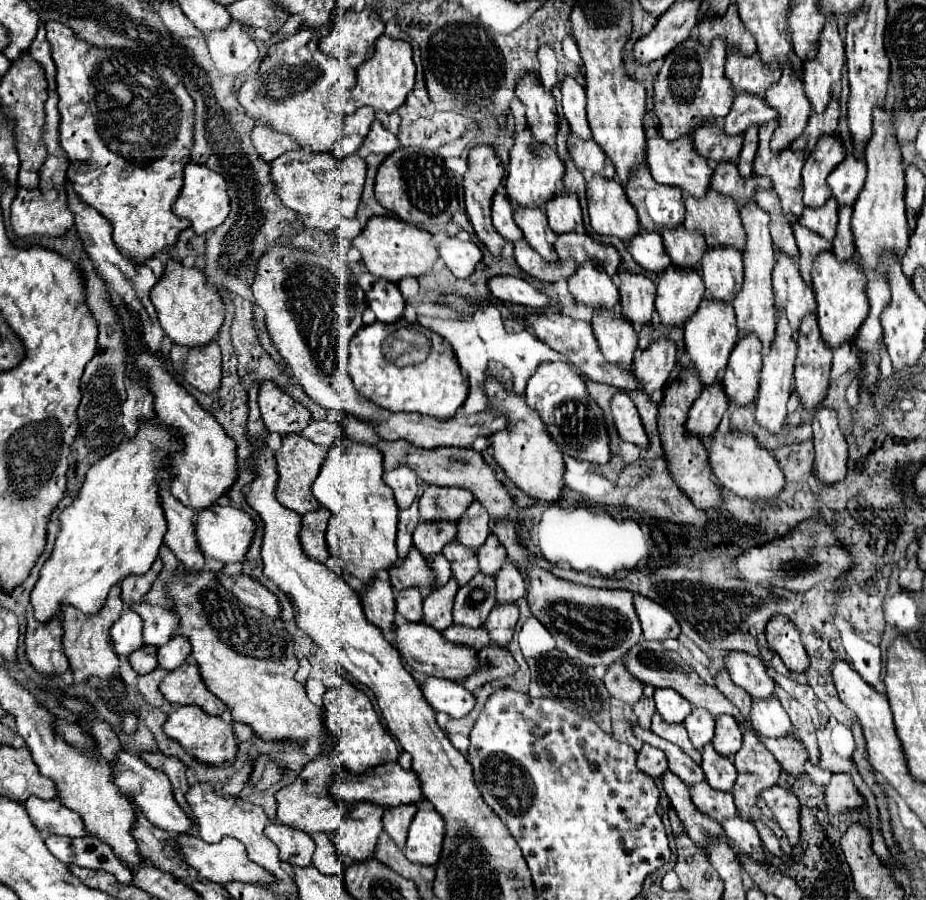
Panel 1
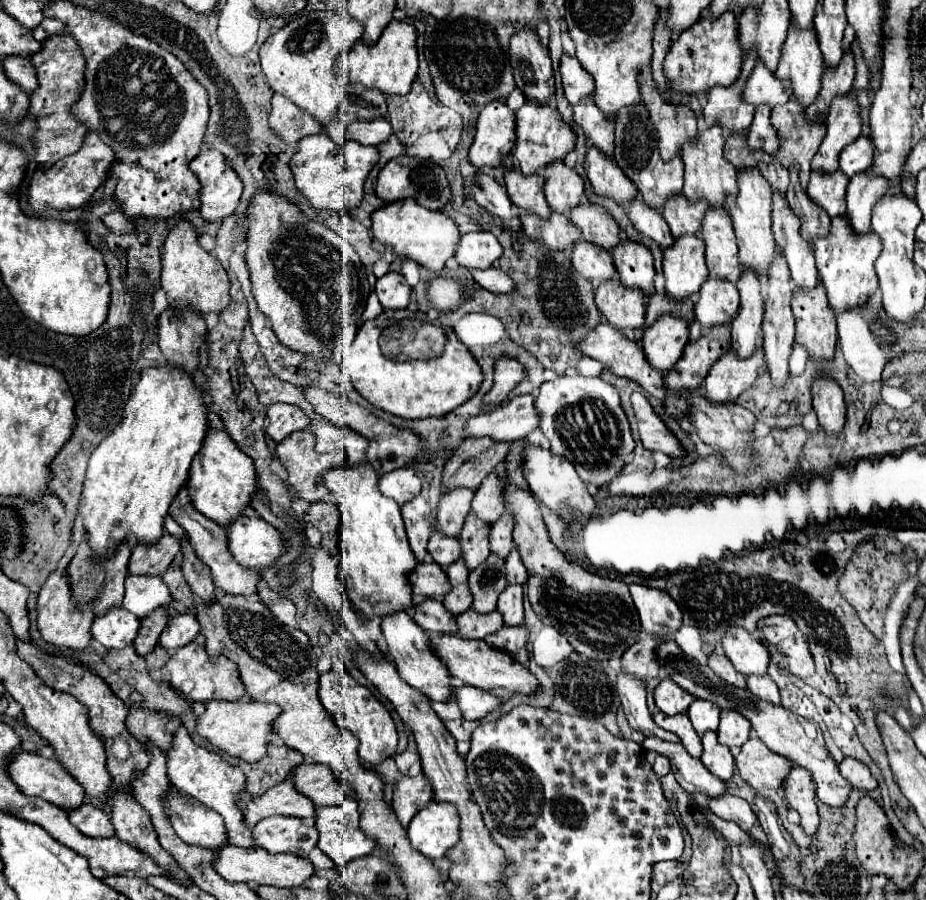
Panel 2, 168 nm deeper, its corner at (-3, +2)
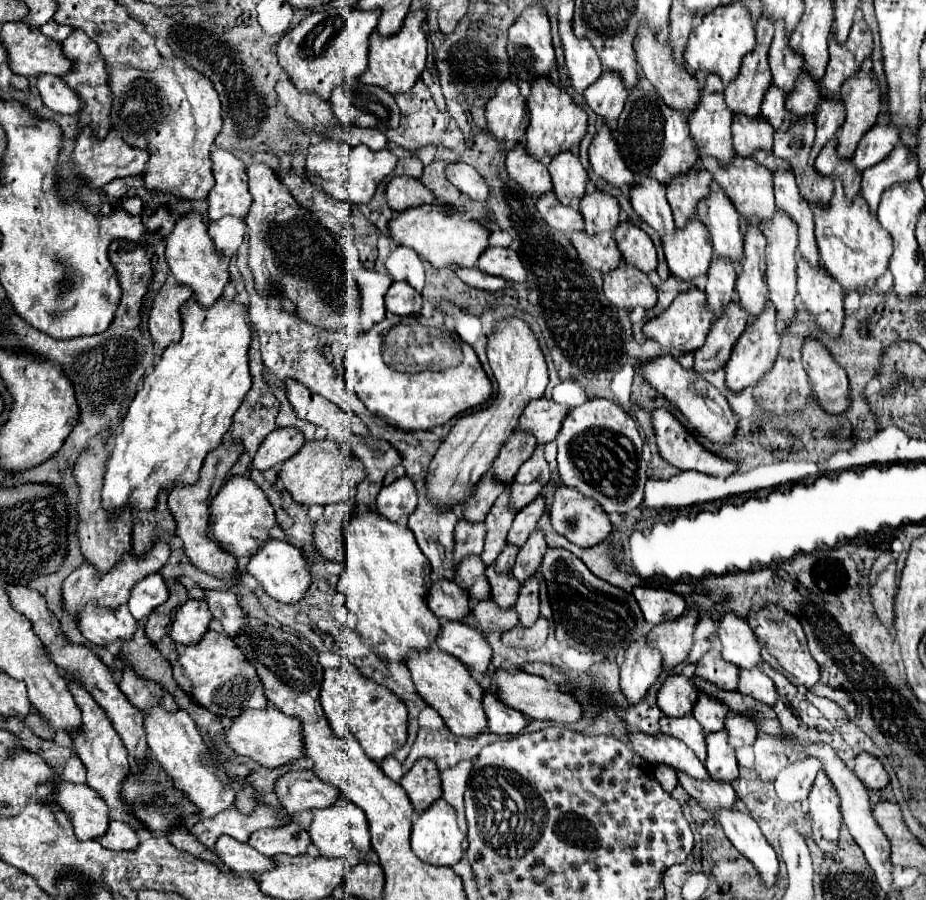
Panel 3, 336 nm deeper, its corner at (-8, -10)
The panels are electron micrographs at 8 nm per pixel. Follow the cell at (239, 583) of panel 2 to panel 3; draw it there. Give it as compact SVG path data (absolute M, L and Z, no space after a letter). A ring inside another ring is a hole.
M230 440L228 446L220 446L216 450L212 450L206 460L204 460L204 466L200 470L200 478L196 484L192 486L174 486L168 494L168 508L172 512L172 516L176 518L176 524L178 524L178 538L184 542L184 548L186 548L186 556L190 558L190 562L218 578L218 580L224 580L228 588L232 588L238 580L240 580L240 570L238 570L238 560L232 556L232 554L226 554L218 544L214 544L214 540L208 538L206 530L208 530L208 508L210 508L210 502L212 498L216 496L216 492L220 490L220 486L224 484L224 478L228 476L232 464L236 462L236 458L242 454L242 446L238 446L236 442Z

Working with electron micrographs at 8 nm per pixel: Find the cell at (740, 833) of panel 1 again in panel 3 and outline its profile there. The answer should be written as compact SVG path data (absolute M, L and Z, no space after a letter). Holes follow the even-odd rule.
M678 774L680 784L684 786L684 790L708 812L716 814L718 810L724 808L734 808L736 806L736 792L730 784L726 782L716 782L712 778L708 780L694 780L688 778L686 774Z

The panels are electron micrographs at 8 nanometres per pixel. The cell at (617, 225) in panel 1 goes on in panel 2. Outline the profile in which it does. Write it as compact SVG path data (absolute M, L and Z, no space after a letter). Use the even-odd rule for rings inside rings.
M591 146L585 156L585 172L595 192L601 196L609 196L619 204L629 202L637 196L637 186L633 186L633 182L625 178L623 170L595 146Z

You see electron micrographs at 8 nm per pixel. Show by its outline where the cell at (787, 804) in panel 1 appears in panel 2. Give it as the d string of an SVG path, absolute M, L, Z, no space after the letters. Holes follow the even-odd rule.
M795 766L789 778L785 780L785 796L789 808L801 814L803 830L809 836L813 836L819 828L819 812L817 812L817 794L815 794L815 782L811 778L811 772L801 766Z

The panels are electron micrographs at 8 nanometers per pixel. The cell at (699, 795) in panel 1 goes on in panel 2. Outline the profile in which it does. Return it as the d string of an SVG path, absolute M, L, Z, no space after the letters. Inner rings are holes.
M645 738L641 744L645 750L653 750L665 754L671 760L671 772L675 774L677 782L687 790L703 796L717 796L725 794L725 782L713 776L699 758L687 754L685 746L679 742L665 742L659 738Z

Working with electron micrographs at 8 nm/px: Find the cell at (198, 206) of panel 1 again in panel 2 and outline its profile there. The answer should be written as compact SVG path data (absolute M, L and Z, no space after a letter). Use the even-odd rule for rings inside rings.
M213 148L203 150L189 166L201 184L201 216L209 222L231 216L239 204L243 184L225 156Z

